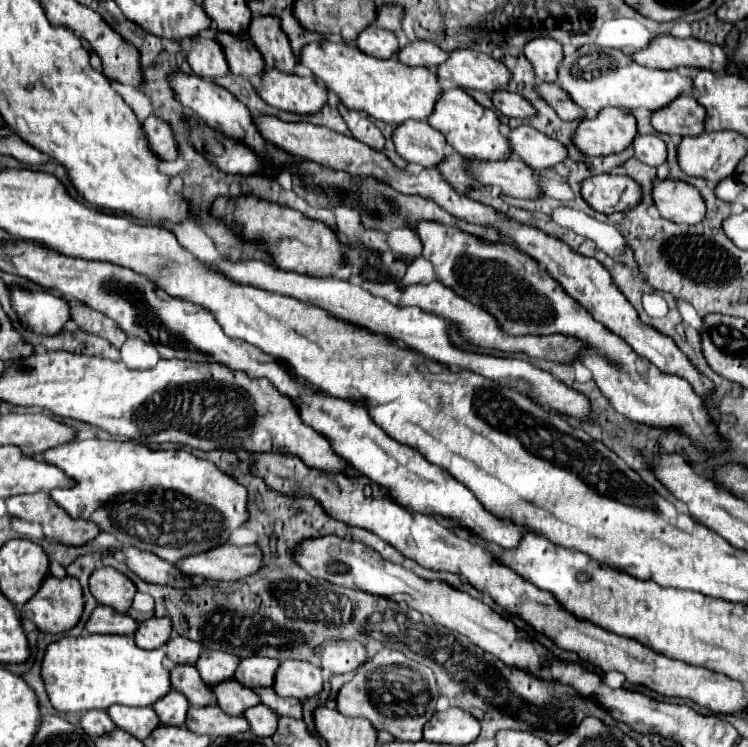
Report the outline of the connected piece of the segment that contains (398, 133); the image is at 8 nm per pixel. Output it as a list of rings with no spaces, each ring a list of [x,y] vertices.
[[[406,120],[394,128],[392,144],[406,162],[416,162],[430,168],[444,158],[446,140],[428,122]]]

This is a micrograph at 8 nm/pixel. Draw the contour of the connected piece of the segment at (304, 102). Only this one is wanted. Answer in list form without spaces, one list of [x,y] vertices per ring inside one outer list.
[[[276,68],[264,70],[260,78],[262,84],[256,90],[258,96],[278,110],[314,114],[328,100],[328,92],[314,78],[286,74]]]

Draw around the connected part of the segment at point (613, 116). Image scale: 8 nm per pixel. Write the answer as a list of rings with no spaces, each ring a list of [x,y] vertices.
[[[604,108],[594,118],[580,120],[572,144],[586,156],[606,156],[624,150],[636,136],[634,114]]]

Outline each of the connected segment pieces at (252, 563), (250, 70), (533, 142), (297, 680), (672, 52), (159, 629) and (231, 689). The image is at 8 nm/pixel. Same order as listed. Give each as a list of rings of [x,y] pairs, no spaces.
[[[220,544],[208,552],[186,556],[174,564],[186,576],[200,576],[204,580],[234,582],[262,566],[260,548]]]
[[[218,32],[218,42],[226,54],[232,74],[252,78],[264,70],[262,54],[254,48],[254,44],[244,34],[234,36],[228,32]]]
[[[526,124],[510,128],[506,138],[510,150],[526,160],[530,168],[552,168],[566,158],[566,148],[562,144]]]
[[[282,660],[272,688],[280,696],[290,696],[290,698],[308,698],[314,696],[322,690],[322,670],[318,664],[306,662],[306,660]]]
[[[670,34],[652,38],[650,44],[636,50],[632,58],[638,64],[656,70],[674,70],[678,66],[686,66],[720,72],[726,68],[726,54],[720,46],[696,38],[676,38]]]
[[[152,616],[148,620],[142,620],[134,632],[134,642],[138,648],[154,650],[166,644],[166,640],[172,636],[172,624],[170,618],[158,618]]]
[[[224,680],[216,686],[212,686],[212,692],[216,696],[216,704],[230,716],[242,716],[244,710],[260,704],[258,694],[236,680]]]

